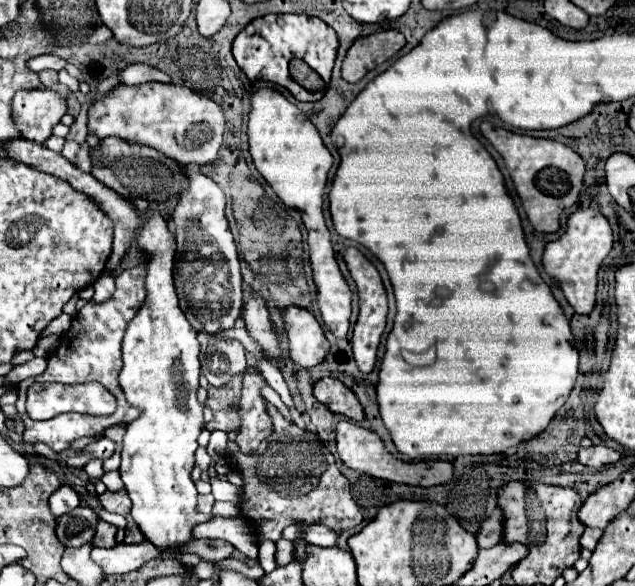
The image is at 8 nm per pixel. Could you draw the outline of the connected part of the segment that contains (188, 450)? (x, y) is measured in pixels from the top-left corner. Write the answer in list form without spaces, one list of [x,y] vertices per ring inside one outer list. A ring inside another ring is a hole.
[[[155,213],[147,219],[143,229],[137,233],[137,245],[151,255],[147,263],[147,299],[139,313],[127,325],[123,337],[123,369],[119,373],[119,383],[131,405],[137,405],[143,413],[139,419],[127,425],[121,451],[121,479],[133,501],[131,517],[139,525],[147,541],[151,541],[163,553],[179,553],[189,541],[193,541],[193,527],[205,523],[209,517],[197,511],[197,489],[191,479],[191,469],[195,465],[197,437],[203,429],[203,405],[197,399],[199,389],[199,341],[197,333],[187,323],[183,311],[179,309],[179,299],[173,287],[173,255],[175,255],[175,235],[169,231],[165,219]]]

